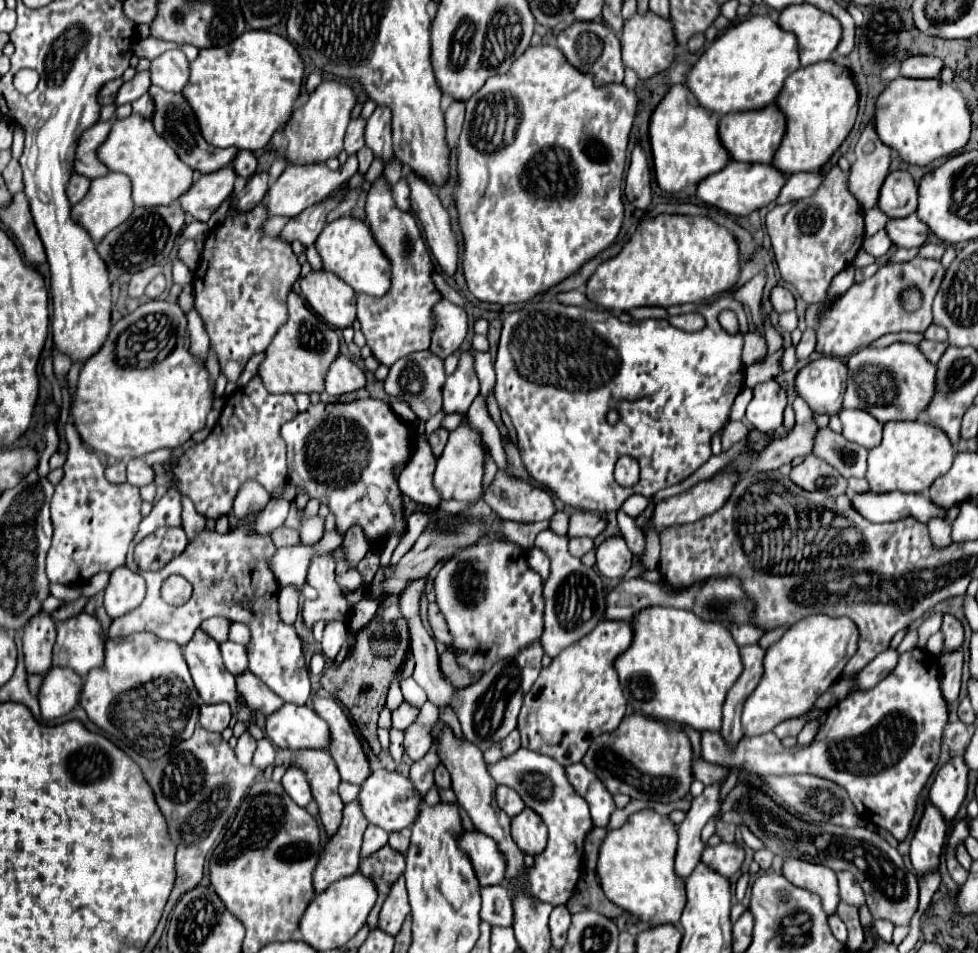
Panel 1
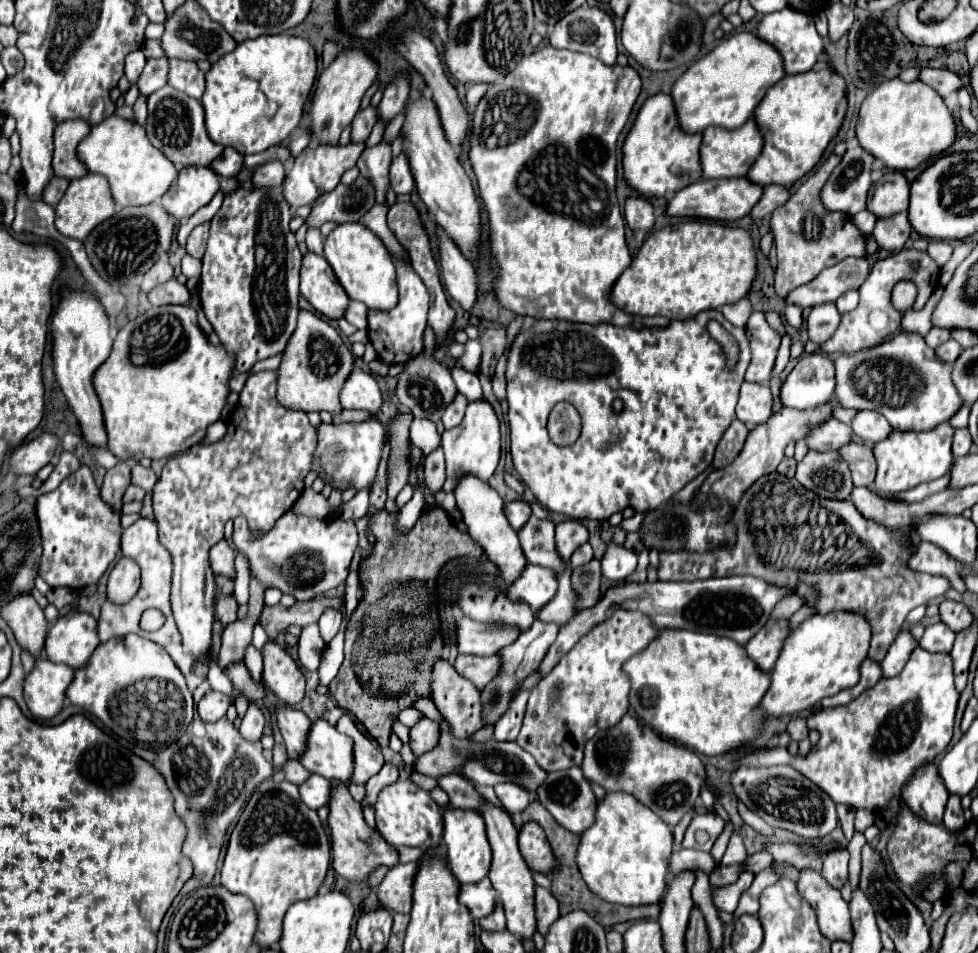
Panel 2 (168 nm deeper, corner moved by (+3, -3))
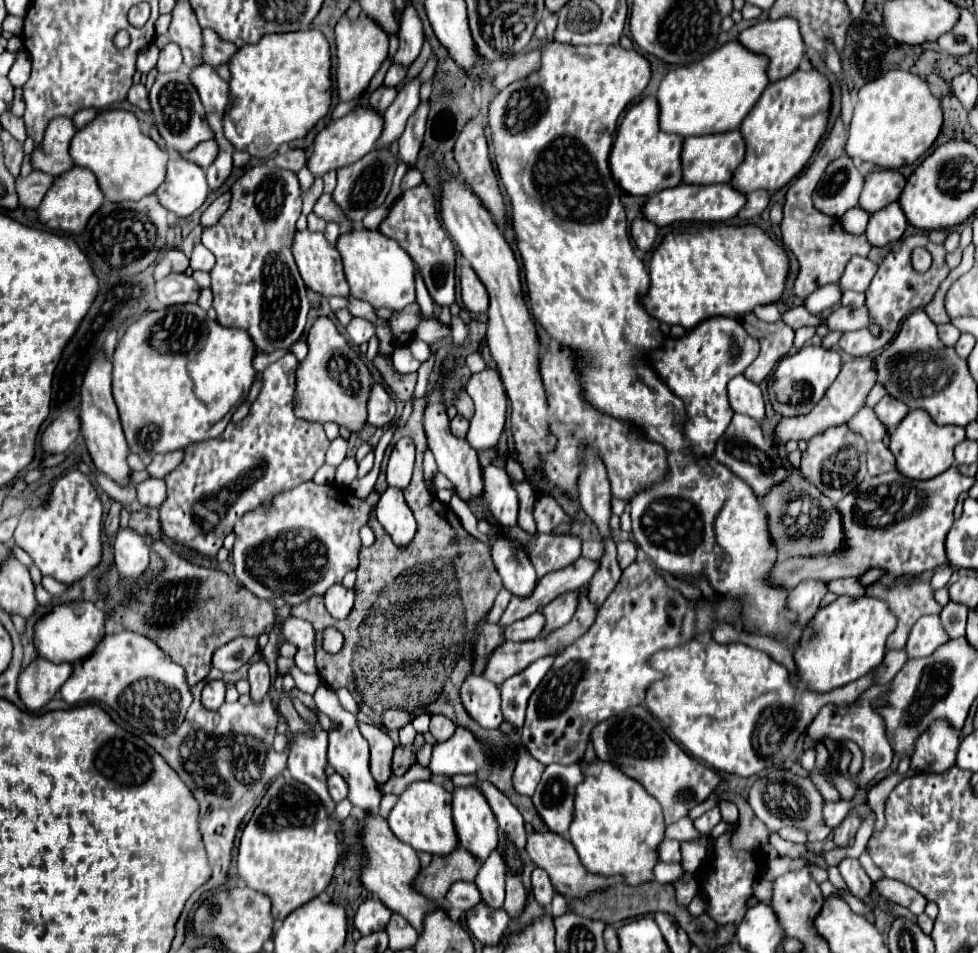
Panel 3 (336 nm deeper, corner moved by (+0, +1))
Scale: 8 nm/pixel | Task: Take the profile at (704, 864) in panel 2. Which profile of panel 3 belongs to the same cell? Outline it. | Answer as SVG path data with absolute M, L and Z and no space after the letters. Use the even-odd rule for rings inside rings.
M663 840L663 844L659 846L659 860L667 864L679 864L681 862L681 842Z

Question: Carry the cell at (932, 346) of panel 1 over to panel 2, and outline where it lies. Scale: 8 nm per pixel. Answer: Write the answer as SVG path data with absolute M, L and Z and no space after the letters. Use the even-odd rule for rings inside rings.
M948 340L948 342L944 342L940 348L936 348L936 356L940 358L940 360L944 360L944 362L954 362L958 356L960 356L960 350L962 350L962 346L956 342L956 340Z

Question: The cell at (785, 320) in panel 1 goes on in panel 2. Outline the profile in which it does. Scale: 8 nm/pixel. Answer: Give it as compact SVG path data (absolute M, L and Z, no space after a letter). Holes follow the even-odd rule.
M788 304L784 310L784 318L792 328L800 328L802 326L802 306L798 304Z

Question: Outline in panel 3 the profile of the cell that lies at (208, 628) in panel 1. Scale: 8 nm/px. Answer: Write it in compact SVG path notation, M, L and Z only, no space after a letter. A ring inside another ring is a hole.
M235 638L231 642L227 642L225 646L221 646L215 654L213 654L213 666L221 672L235 672L241 666L249 664L251 656L257 652L257 638Z

